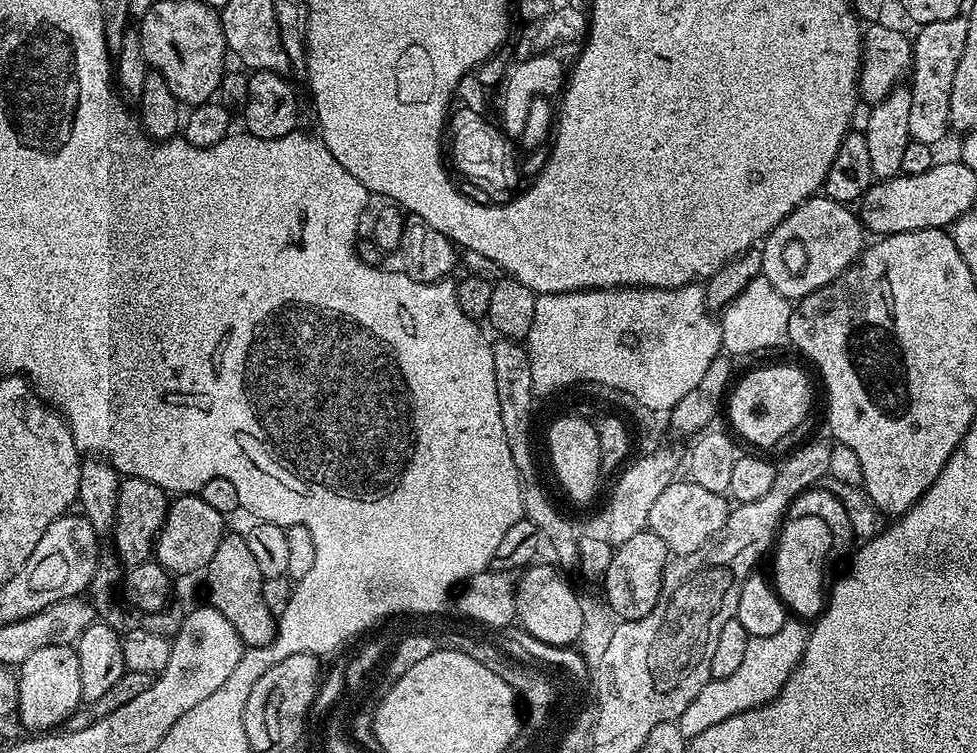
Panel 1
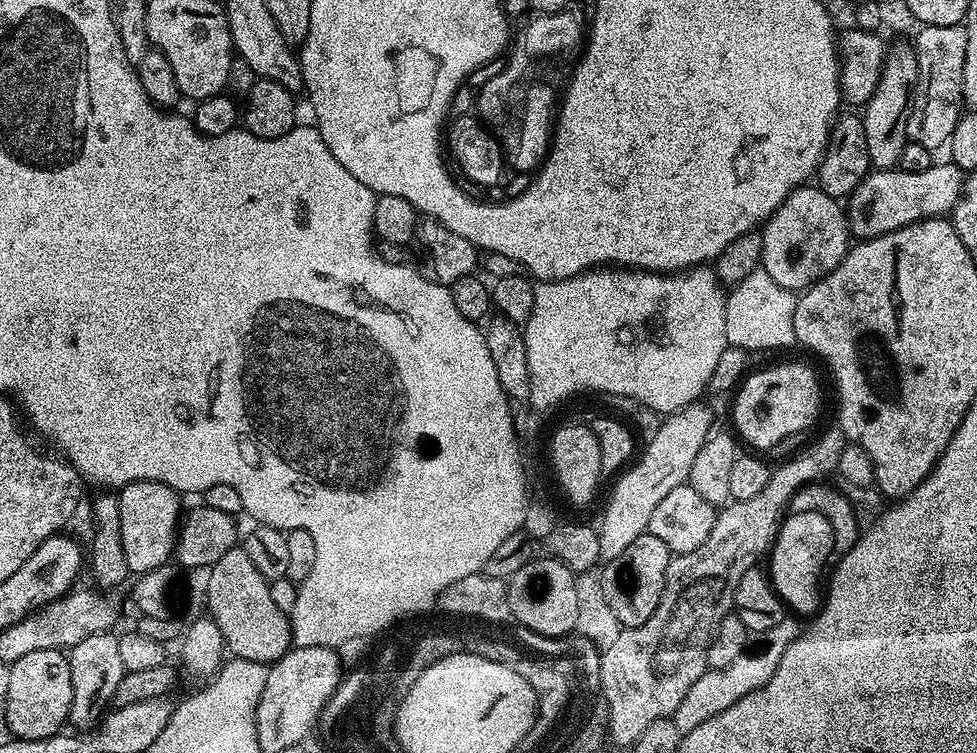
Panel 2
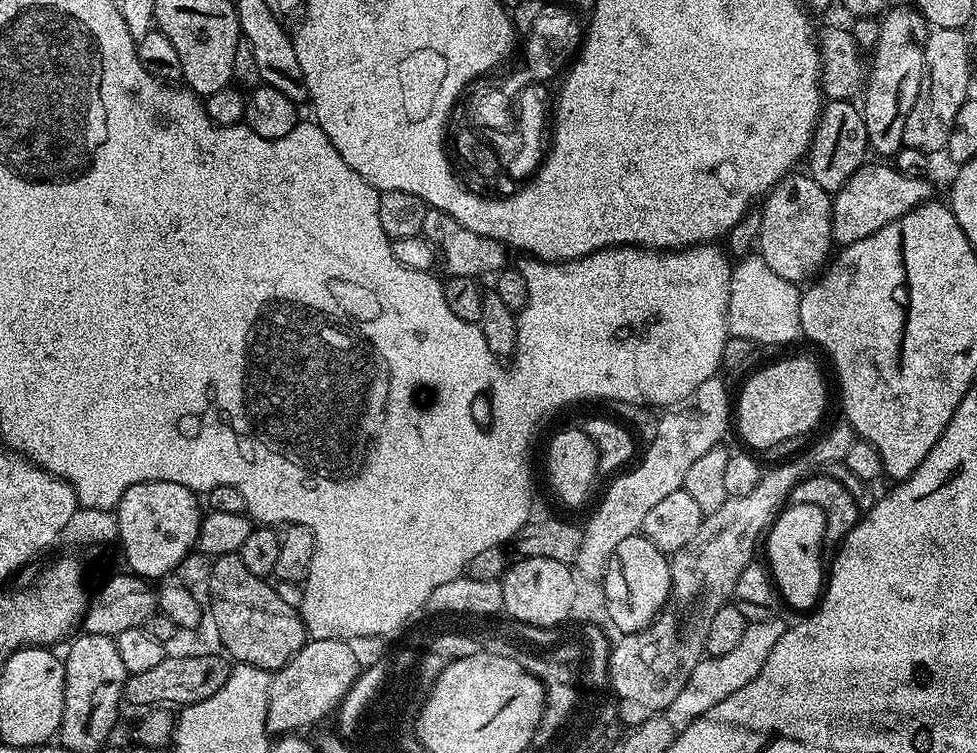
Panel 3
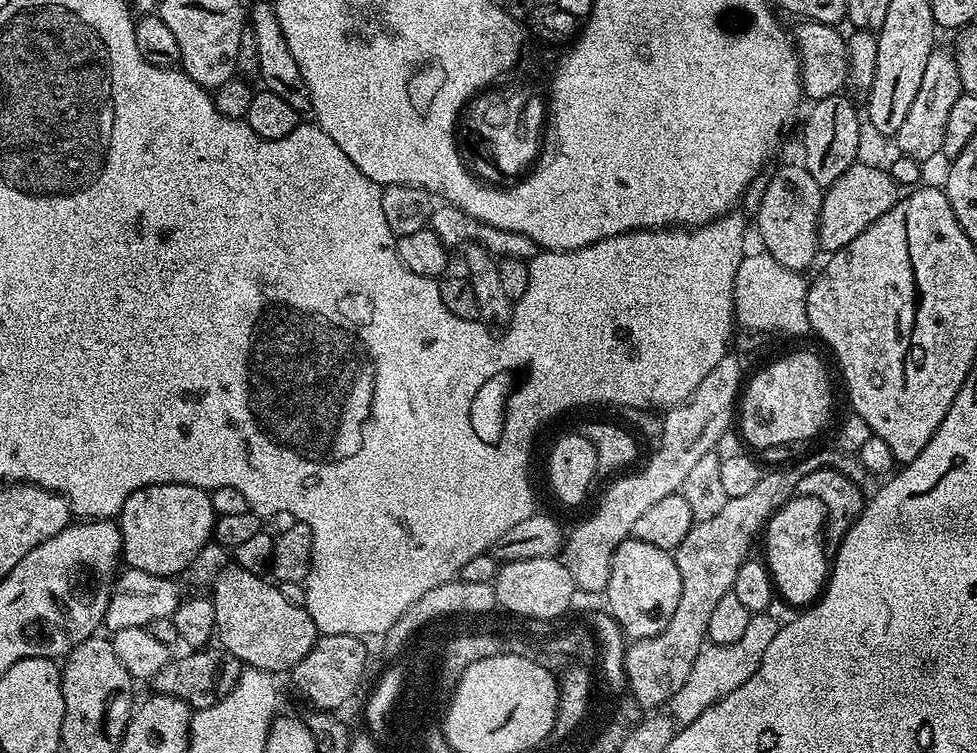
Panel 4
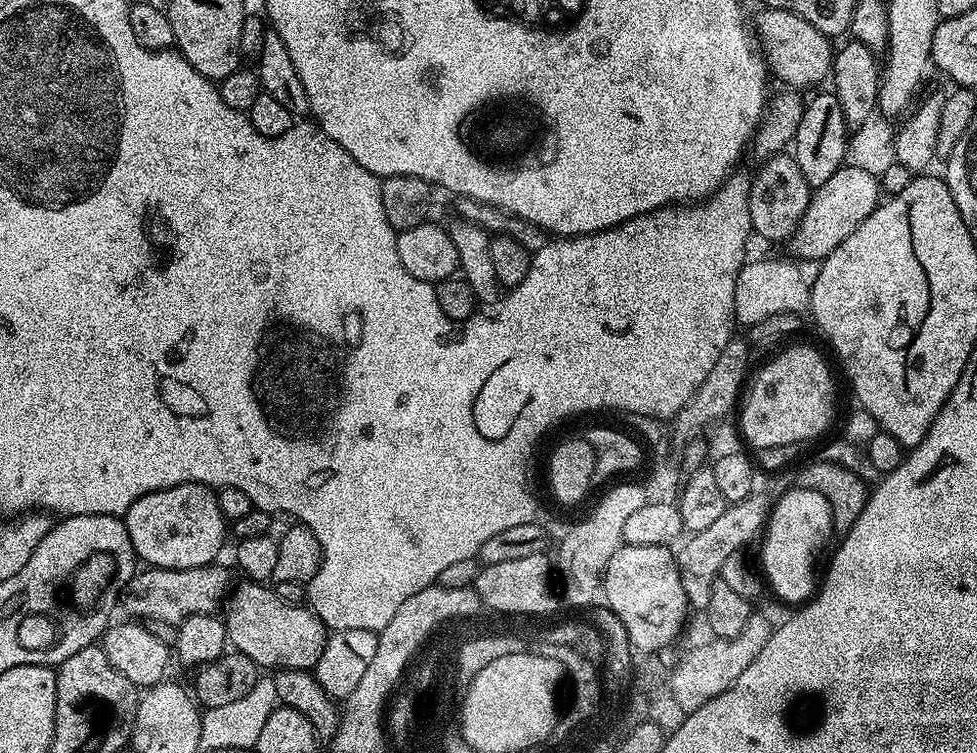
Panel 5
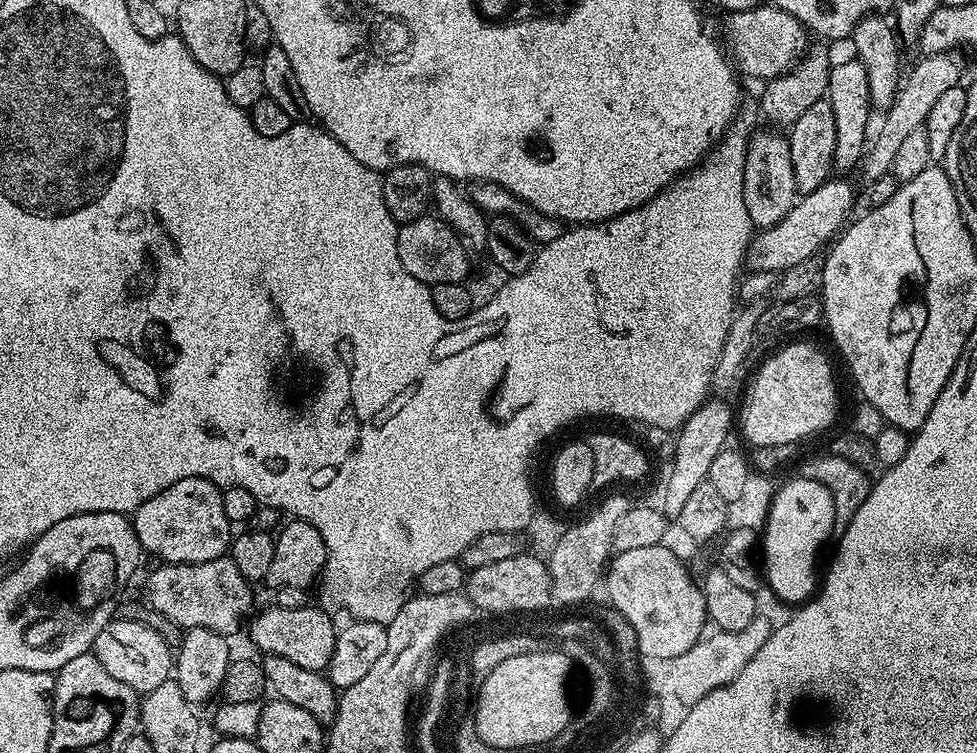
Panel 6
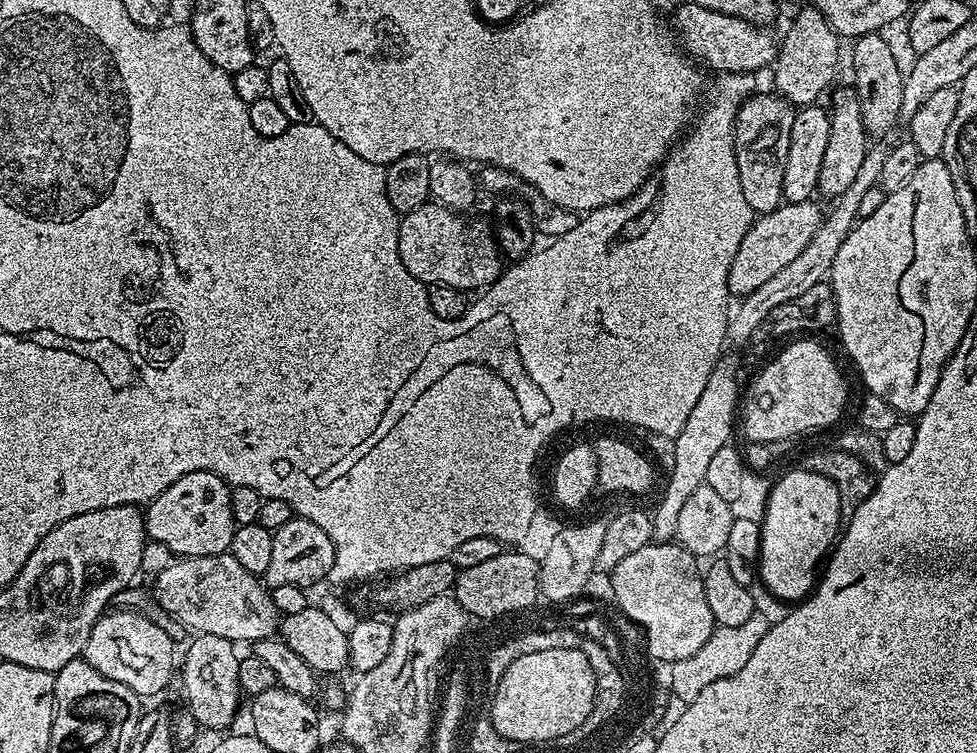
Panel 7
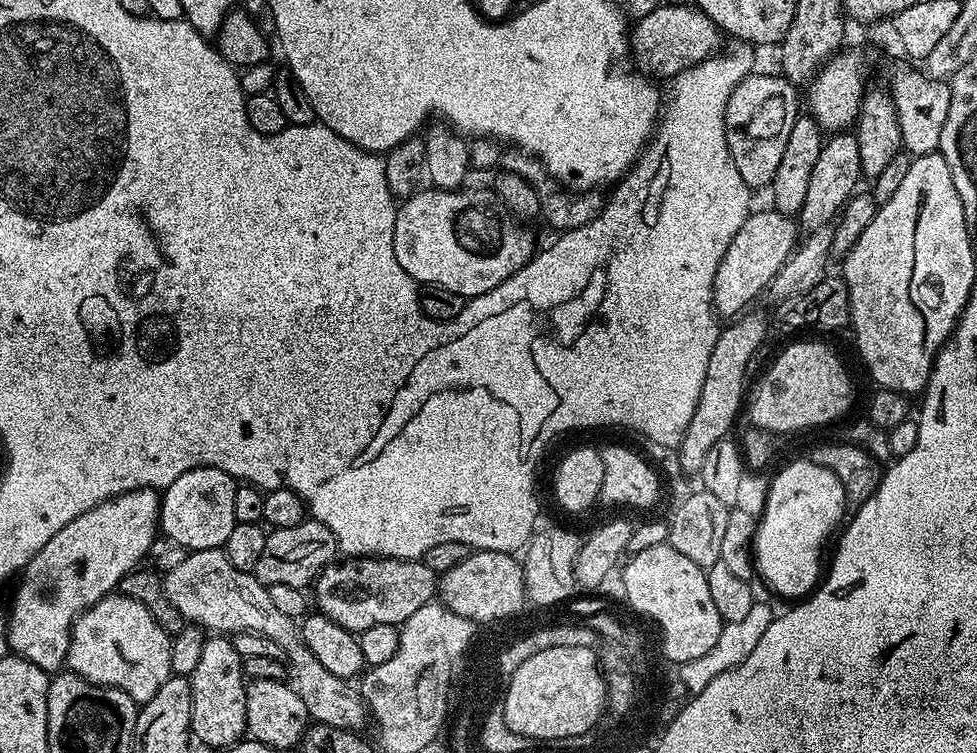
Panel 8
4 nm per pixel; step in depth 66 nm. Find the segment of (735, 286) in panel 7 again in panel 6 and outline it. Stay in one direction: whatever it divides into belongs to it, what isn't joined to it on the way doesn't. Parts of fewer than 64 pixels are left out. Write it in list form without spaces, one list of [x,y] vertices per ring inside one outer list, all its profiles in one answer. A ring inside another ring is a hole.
[[[829,178],[822,186],[818,186],[818,190],[803,193],[797,199],[796,205],[788,211],[786,218],[782,218],[782,222],[757,231],[748,246],[747,267],[752,272],[782,274],[787,268],[813,259],[819,248],[827,249],[853,215],[852,203],[856,196],[844,180],[847,179]]]

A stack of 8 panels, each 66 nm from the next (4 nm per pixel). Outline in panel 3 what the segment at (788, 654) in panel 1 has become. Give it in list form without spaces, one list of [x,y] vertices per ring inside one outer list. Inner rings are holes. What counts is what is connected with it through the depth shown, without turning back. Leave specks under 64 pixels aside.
[[[780,618],[753,620],[734,650],[721,656],[705,655],[698,662],[698,666],[694,666],[694,674],[686,678],[686,686],[682,686],[681,693],[674,698],[674,702],[670,702],[670,706],[663,713],[670,726],[677,730],[690,726],[690,722],[702,718],[702,714],[706,714],[710,706],[722,702],[722,698],[730,698],[734,690],[742,690],[742,686],[746,686],[746,682],[753,680],[762,670],[762,666],[766,666],[766,658],[770,658],[770,650],[774,650],[774,646],[782,638],[785,627],[785,621],[780,621]]]

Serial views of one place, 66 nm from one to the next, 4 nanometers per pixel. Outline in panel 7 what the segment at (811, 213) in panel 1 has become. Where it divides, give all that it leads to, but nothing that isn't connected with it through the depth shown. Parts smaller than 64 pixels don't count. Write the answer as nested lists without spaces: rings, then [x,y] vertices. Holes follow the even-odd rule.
[[[771,91],[761,96],[749,95],[736,109],[734,150],[742,194],[753,213],[773,212],[784,200],[782,174],[786,174],[786,150],[790,150],[790,126],[794,126],[797,109],[779,94]]]

